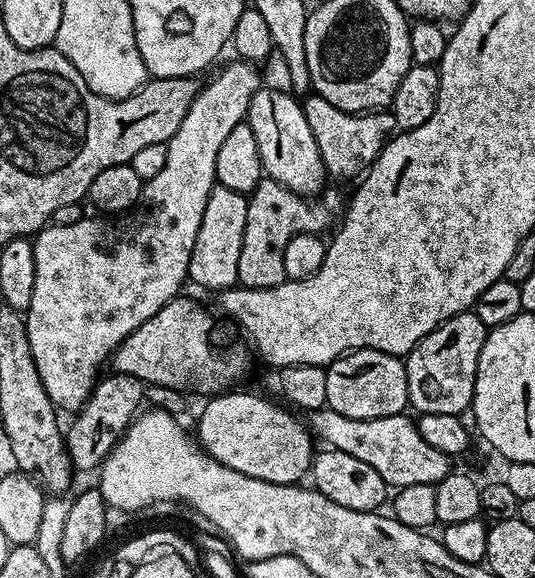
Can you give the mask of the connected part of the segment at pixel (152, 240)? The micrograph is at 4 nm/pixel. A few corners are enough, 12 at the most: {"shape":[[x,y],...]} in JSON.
{"shape":[[225,65],[133,214],[48,223],[25,319],[78,412],[180,295],[217,150],[261,87]]}

